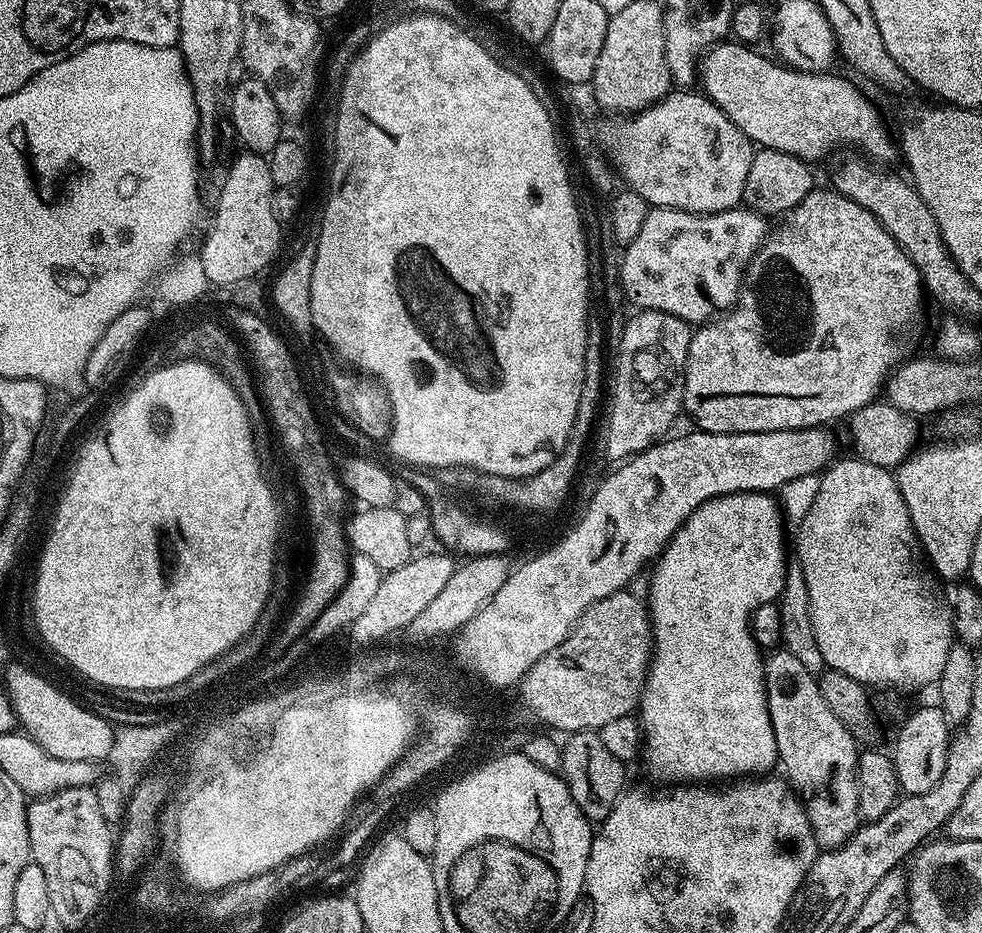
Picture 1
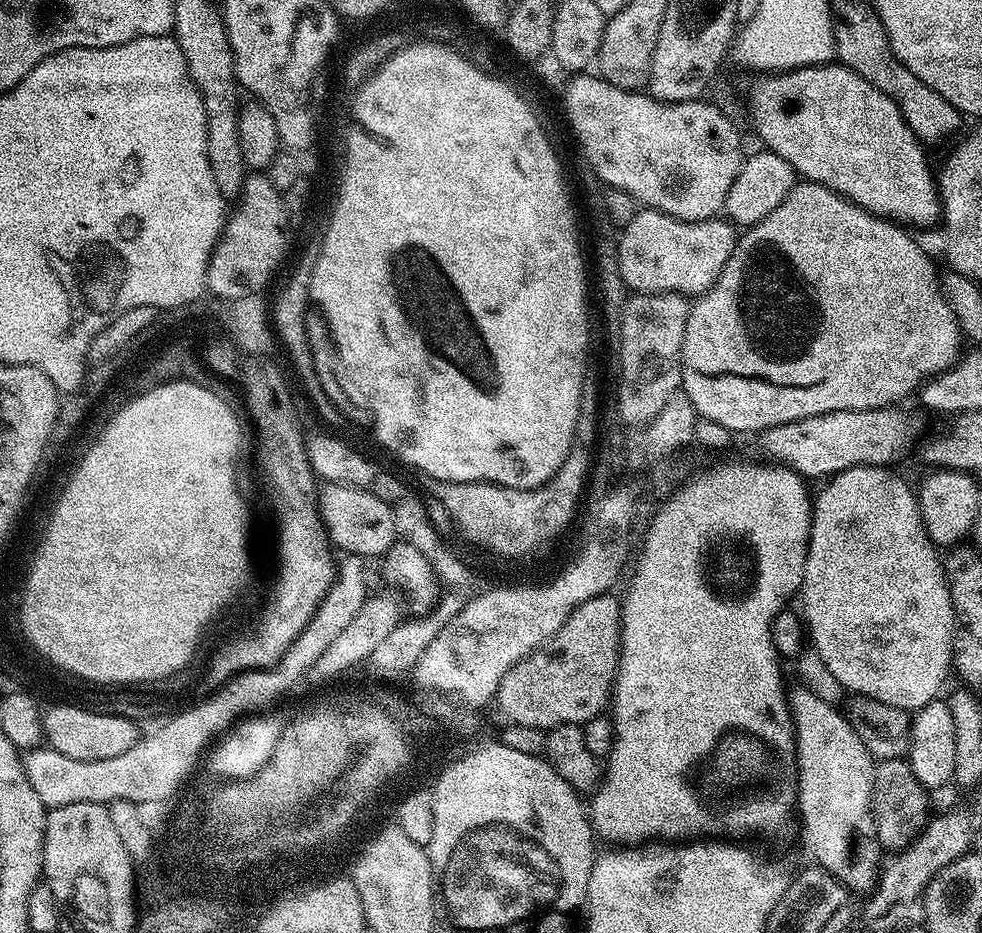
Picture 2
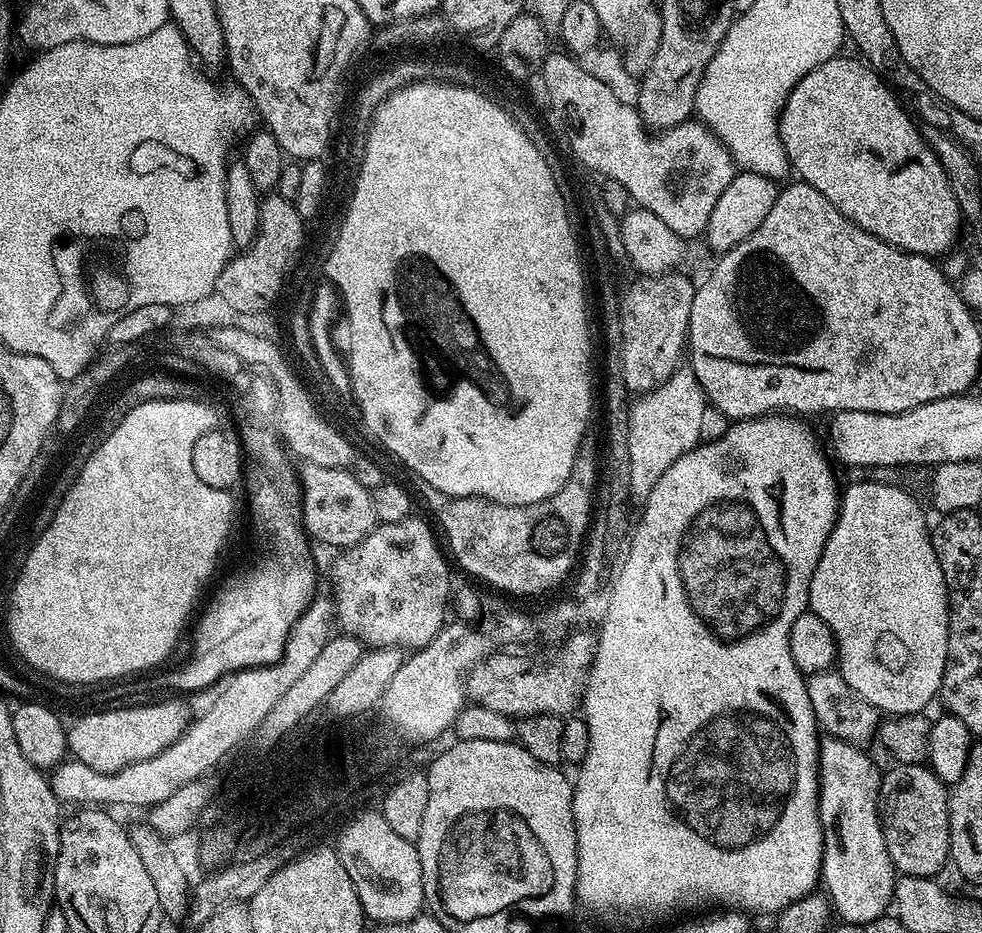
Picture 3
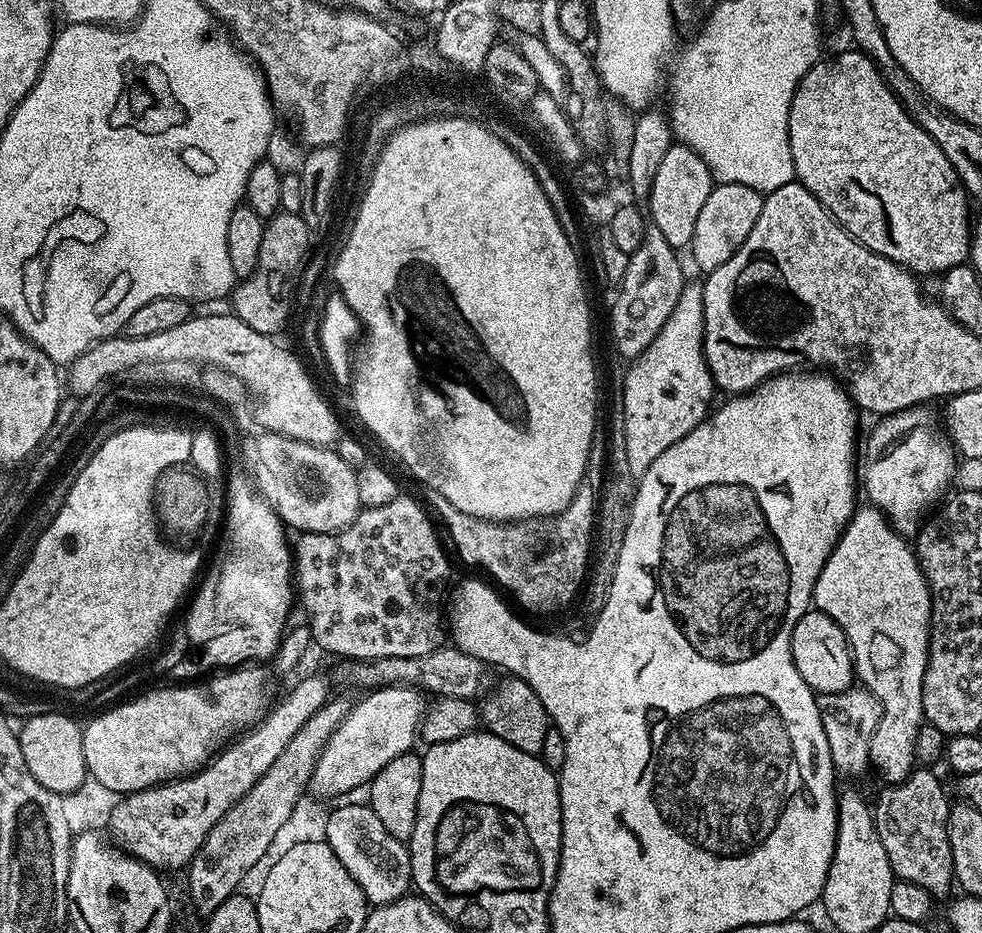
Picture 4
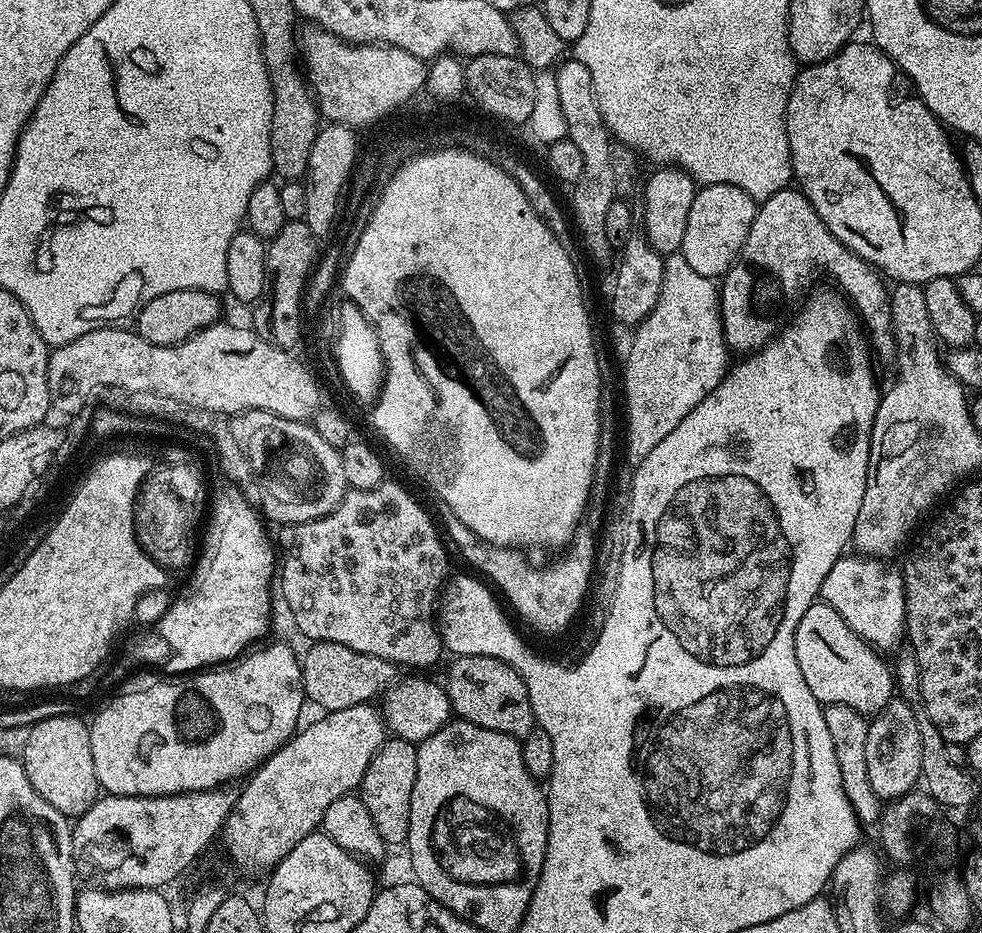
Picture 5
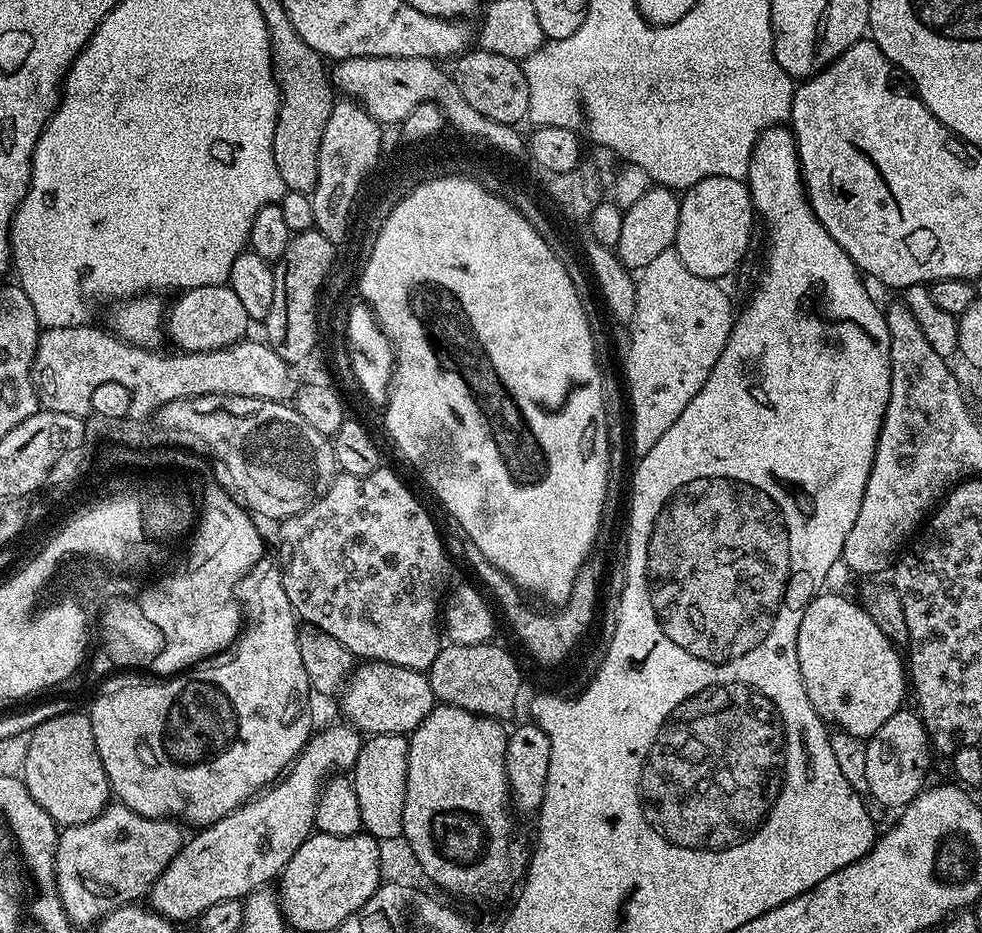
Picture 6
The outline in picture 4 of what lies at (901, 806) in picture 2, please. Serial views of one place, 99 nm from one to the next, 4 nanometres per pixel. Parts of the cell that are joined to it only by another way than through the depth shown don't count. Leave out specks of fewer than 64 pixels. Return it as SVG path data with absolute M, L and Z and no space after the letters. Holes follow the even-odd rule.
M917 767L902 782L881 787L880 797L874 800L874 815L878 838L886 846L886 858L890 858L892 874L896 880L905 880L926 890L932 898L944 896L954 888L954 858L950 854L948 837L948 810L950 799L944 793L940 780L927 767Z

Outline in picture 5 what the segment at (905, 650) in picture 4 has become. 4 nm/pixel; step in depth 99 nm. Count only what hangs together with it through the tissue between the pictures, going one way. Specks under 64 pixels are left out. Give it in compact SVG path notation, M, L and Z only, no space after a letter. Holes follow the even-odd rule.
M845 554L830 566L830 574L826 574L819 594L823 603L842 614L846 626L850 626L854 634L884 654L899 648L906 636L904 577L888 564L875 556ZM893 698L882 711L875 713L874 719L869 723L866 734L866 771L870 774L870 786L874 786L874 792L885 802L905 796L921 783L922 742L918 738L917 715L917 709L907 700Z

